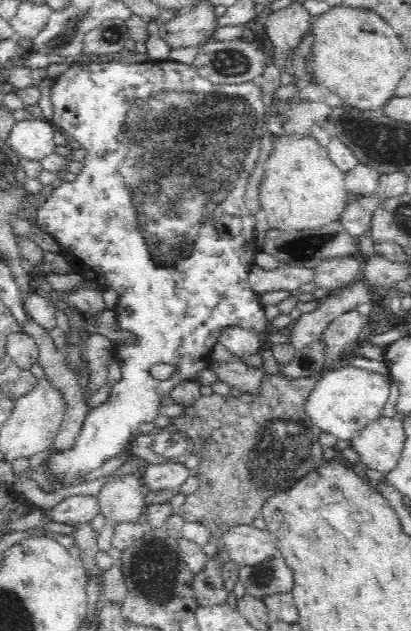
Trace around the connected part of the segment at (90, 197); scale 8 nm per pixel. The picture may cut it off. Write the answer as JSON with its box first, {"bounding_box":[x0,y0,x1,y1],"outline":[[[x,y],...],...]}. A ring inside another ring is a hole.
{"bounding_box":[36,58,274,487],"outline":[[[168,58],[166,61],[149,60],[143,61],[142,63],[130,64],[122,64],[119,61],[107,61],[104,63],[81,63],[80,65],[69,68],[68,70],[66,69],[64,72],[62,72],[60,76],[54,78],[53,81],[53,88],[51,88],[51,102],[53,103],[53,107],[55,108],[55,114],[51,120],[51,123],[61,132],[63,132],[63,134],[65,134],[69,140],[77,140],[77,142],[79,142],[79,144],[81,144],[81,146],[83,146],[83,148],[86,150],[86,156],[83,160],[83,170],[76,176],[76,178],[71,182],[62,181],[59,186],[57,185],[57,188],[52,190],[52,193],[47,197],[47,200],[38,208],[36,224],[41,231],[52,235],[56,242],[61,246],[60,253],[64,256],[64,259],[71,267],[71,270],[73,272],[79,273],[87,281],[93,281],[97,283],[99,287],[106,285],[107,287],[110,287],[112,290],[117,292],[118,301],[113,308],[113,311],[115,311],[115,321],[117,321],[117,324],[119,324],[121,330],[127,331],[127,333],[131,333],[131,335],[133,335],[133,338],[131,338],[131,340],[121,340],[121,342],[114,343],[111,356],[113,359],[115,359],[115,361],[117,361],[117,365],[119,365],[119,369],[121,369],[121,378],[119,378],[118,381],[111,385],[111,388],[109,388],[109,396],[107,396],[107,400],[105,400],[105,402],[103,402],[100,407],[91,408],[90,411],[88,411],[88,415],[86,416],[82,429],[80,430],[81,434],[79,434],[79,438],[77,438],[77,444],[75,444],[75,446],[73,446],[73,448],[71,448],[71,451],[69,452],[61,451],[60,453],[54,453],[50,456],[51,466],[49,466],[48,476],[54,478],[55,480],[58,480],[64,487],[69,487],[73,486],[75,484],[75,481],[77,481],[78,479],[84,480],[84,477],[88,473],[99,469],[111,458],[123,457],[128,453],[128,446],[133,441],[133,434],[137,432],[141,424],[153,422],[153,420],[155,420],[155,418],[159,416],[159,412],[157,410],[159,410],[159,406],[161,406],[161,401],[169,400],[169,392],[171,392],[171,390],[173,390],[173,388],[175,388],[177,384],[181,384],[183,380],[197,380],[199,378],[199,374],[201,374],[201,372],[203,372],[205,368],[209,368],[209,366],[211,365],[210,362],[212,361],[211,350],[213,350],[213,346],[217,344],[219,336],[221,336],[221,329],[225,328],[225,326],[238,326],[239,328],[254,330],[258,335],[263,337],[268,334],[267,329],[274,324],[274,322],[269,321],[266,317],[266,314],[263,310],[263,304],[261,304],[261,301],[259,300],[259,294],[252,289],[252,286],[249,284],[248,281],[250,270],[254,265],[254,260],[256,257],[255,254],[258,252],[258,250],[256,249],[257,240],[255,240],[255,217],[253,218],[253,220],[245,220],[247,216],[251,216],[251,210],[246,206],[246,202],[244,199],[246,182],[248,181],[249,175],[256,167],[256,162],[258,161],[258,158],[260,156],[260,144],[263,136],[265,135],[264,123],[266,116],[265,111],[267,110],[267,108],[263,105],[262,97],[264,94],[262,93],[262,88],[258,85],[258,81],[242,82],[241,84],[234,85],[216,85],[212,82],[209,82],[207,79],[203,78],[199,73],[197,73],[193,65],[178,63],[171,60],[170,58]],[[215,208],[217,208],[217,210],[223,210],[223,212],[229,212],[231,216],[239,216],[239,218],[243,218],[243,220],[241,220],[241,240],[239,240],[239,236],[237,236],[237,240],[211,240],[211,234],[207,234],[207,230],[201,230],[201,232],[199,232],[199,228],[203,228],[203,226],[207,224],[207,220],[209,220],[209,216],[211,216],[211,212],[213,212]],[[155,364],[171,364],[175,366],[176,369],[169,379],[159,380],[153,378],[151,372],[149,372],[149,370],[151,370],[151,366],[155,366]]]}

